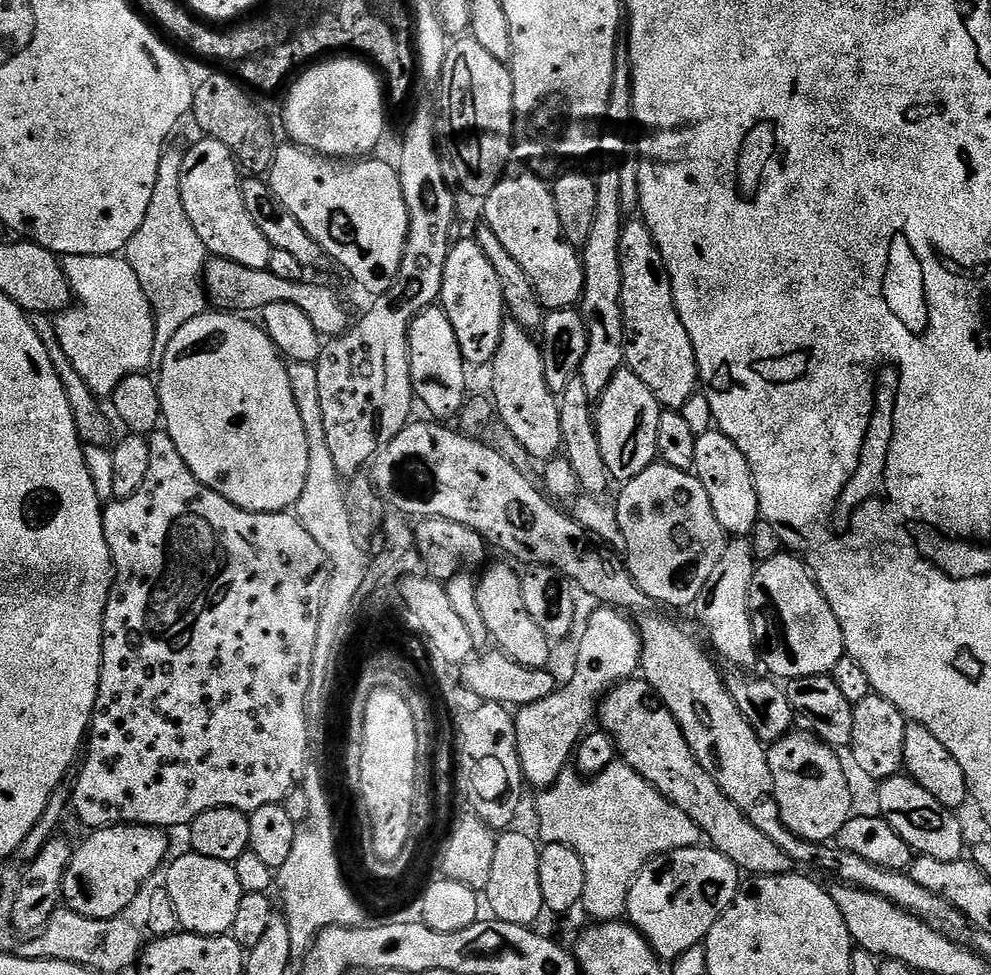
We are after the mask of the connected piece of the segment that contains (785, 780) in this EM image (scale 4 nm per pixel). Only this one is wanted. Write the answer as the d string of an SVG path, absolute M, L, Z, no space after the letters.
M793 731L775 741L767 754L782 822L795 836L822 844L835 841L842 826L852 819L852 784L840 761L841 753L815 735L807 735Z

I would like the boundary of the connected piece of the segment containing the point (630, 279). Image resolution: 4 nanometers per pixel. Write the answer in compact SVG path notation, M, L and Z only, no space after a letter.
M629 219L625 223L624 229L620 231L620 261L622 262L622 298L620 299L620 305L622 306L622 322L624 323L624 358L626 367L634 374L638 374L638 378L642 378L642 382L646 382L650 394L654 394L654 398L659 402L661 409L678 410L682 406L686 406L686 402L690 402L692 396L697 395L698 385L700 384L700 367L696 361L694 342L690 342L690 334L686 334L686 326L682 326L682 318L678 318L678 310L674 302L674 290L670 282L670 274L666 270L666 262L662 258L662 254L658 250L658 246L643 219Z

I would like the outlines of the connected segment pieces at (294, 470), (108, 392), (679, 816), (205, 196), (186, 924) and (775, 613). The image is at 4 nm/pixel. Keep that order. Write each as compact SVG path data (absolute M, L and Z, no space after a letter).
M209 310L198 318L190 318L178 334L166 346L166 358L162 362L162 370L158 374L160 391L162 424L174 438L174 446L178 446L178 454L186 462L188 469L210 490L222 494L234 506L247 512L288 512L302 498L302 488L306 486L306 470L310 470L310 450L306 446L306 429L302 427L302 417L298 415L298 402L294 402L294 390L290 390L290 374L288 364L267 332L259 323L251 324L251 319L240 314L223 310Z
M123 255L114 256L66 256L63 257L64 273L72 287L74 303L55 317L56 333L60 348L70 358L74 370L78 370L82 382L101 398L111 397L116 387L131 375L147 373L152 367L154 354L154 326L156 317L138 282L138 274L128 265Z
M617 762L606 766L597 776L585 778L579 771L565 770L555 782L539 793L536 800L536 824L540 827L539 839L544 844L570 846L578 858L582 858L582 870L586 870L586 886L582 890L580 904L584 912L596 922L620 922L628 910L628 895L636 875L655 856L683 848L699 848L706 837L691 818L678 806L674 806L642 774L629 765Z
M200 138L192 149L184 152L182 207L198 238L202 238L202 246L213 257L250 266L250 270L262 270L267 268L274 249L247 213L241 181L242 169L222 142Z
M189 851L187 855L178 857L176 861L173 859L162 880L162 886L170 894L170 902L174 902L181 929L196 936L229 935L238 914L238 902L242 902L244 897L235 867L218 858L199 856L197 852Z
M781 554L757 563L756 573L750 582L750 610L759 659L773 672L769 673L781 681L787 682L807 676L827 676L846 654L842 626L834 610L830 610L830 602L826 602L812 573L808 571L804 561L795 554Z

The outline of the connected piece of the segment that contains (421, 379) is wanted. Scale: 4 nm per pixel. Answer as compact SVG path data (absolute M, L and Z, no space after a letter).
M438 306L427 308L412 320L408 331L408 357L411 362L410 378L412 390L417 401L424 403L429 417L440 422L448 422L459 417L469 399L468 366L461 356L457 335L450 324L449 316Z

